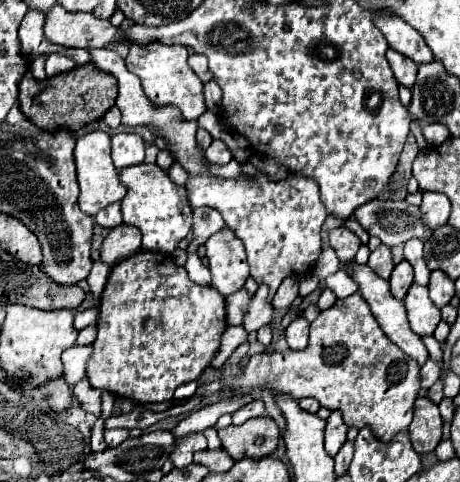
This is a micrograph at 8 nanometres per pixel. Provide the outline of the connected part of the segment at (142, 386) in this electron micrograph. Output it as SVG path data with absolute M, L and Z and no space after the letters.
M139 252L119 264L113 266L111 274L109 274L109 280L105 284L105 290L101 294L101 304L99 304L99 320L97 320L97 340L93 342L93 354L91 358L87 360L87 378L91 382L93 388L101 388L101 390L107 390L111 392L113 396L117 398L127 398L135 404L147 404L147 402L167 402L173 398L173 392L177 386L181 384L187 384L187 382L193 382L197 380L203 370L209 366L209 362L213 360L217 348L219 348L219 340L221 340L221 334L225 332L227 328L227 318L225 318L225 298L215 292L215 288L211 286L199 286L195 284L193 280L189 280L187 276L187 270L177 266L173 262L171 256L167 254L161 254L161 252Z

